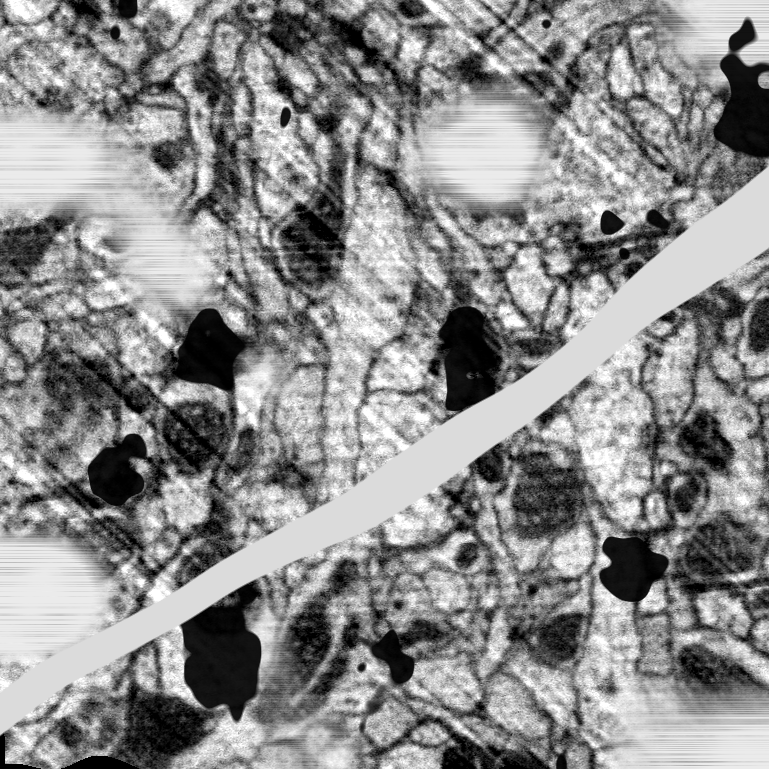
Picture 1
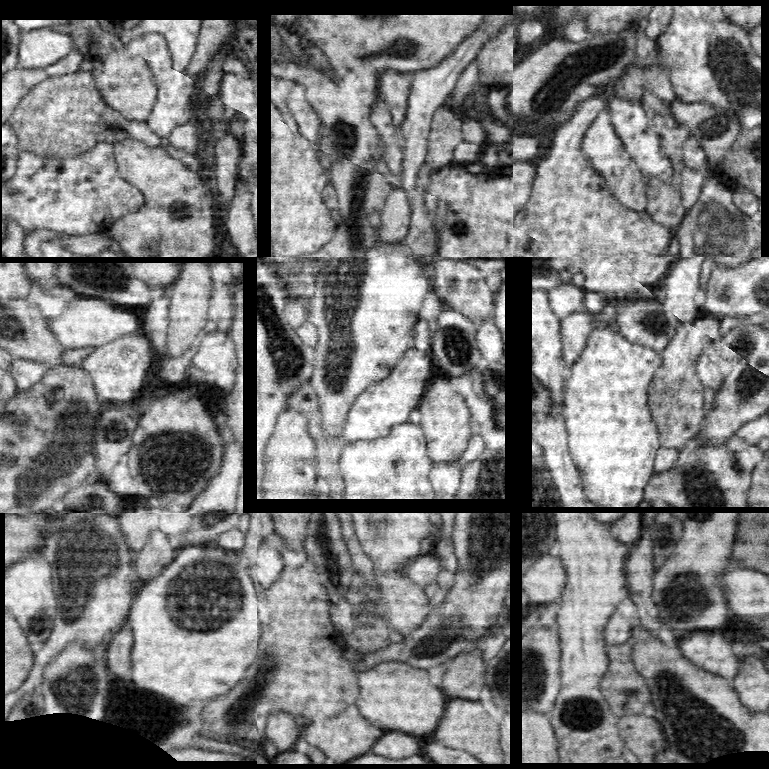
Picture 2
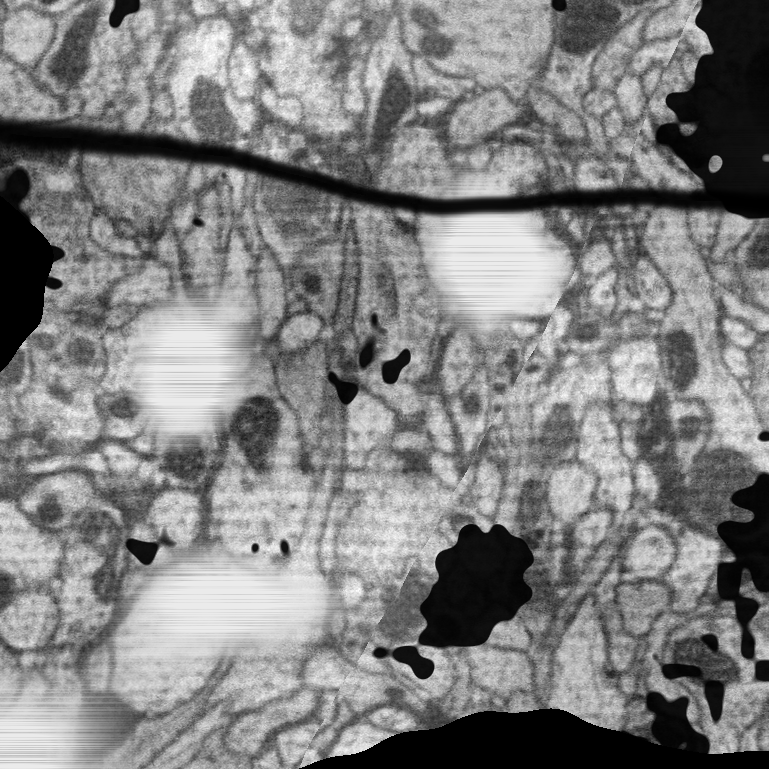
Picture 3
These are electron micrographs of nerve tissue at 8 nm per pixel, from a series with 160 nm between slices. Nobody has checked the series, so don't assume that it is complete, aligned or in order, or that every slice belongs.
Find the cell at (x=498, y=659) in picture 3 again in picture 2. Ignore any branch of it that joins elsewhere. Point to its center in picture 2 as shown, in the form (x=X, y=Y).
(x=465, y=725)

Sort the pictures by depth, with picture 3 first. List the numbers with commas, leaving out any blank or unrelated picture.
3, 1, 2

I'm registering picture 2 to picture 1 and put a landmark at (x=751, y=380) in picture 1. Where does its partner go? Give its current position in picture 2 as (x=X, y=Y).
(x=748, y=410)

